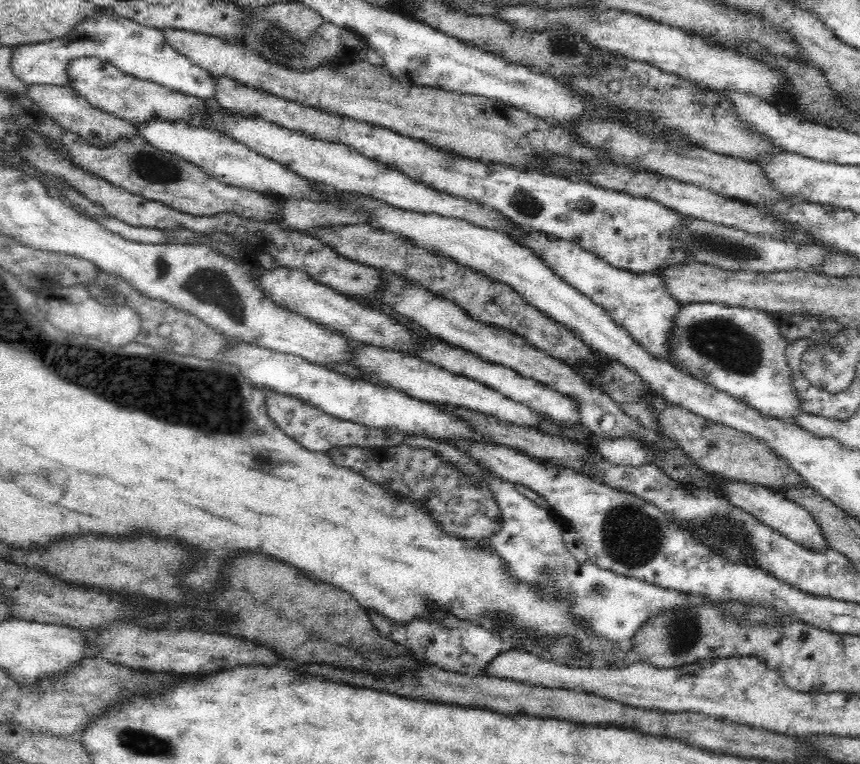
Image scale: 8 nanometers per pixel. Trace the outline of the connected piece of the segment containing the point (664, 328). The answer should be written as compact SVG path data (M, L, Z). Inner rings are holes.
M511 224L511 228L507 229L506 233L516 243L520 243L538 255L560 279L607 310L612 320L618 326L624 327L630 333L630 337L646 349L646 352L670 363L667 341L671 340L672 322L684 304L667 294L661 276L654 272L633 273L616 268L574 241L554 238L542 231L524 230L516 224Z

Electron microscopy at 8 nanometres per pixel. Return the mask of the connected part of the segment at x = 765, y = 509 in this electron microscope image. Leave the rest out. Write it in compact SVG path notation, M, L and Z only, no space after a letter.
M705 472L704 479L708 480L711 486L714 487L714 490L735 507L749 512L754 518L761 521L762 524L769 525L770 528L782 533L782 536L792 540L796 545L801 545L803 548L810 550L830 549L819 524L812 518L810 512L803 506L784 498L782 494L755 484L746 484L742 481L725 481L719 476L712 476Z

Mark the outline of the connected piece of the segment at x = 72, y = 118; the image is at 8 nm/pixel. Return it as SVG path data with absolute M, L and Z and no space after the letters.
M24 84L26 85L26 96L34 101L40 110L51 119L54 119L62 128L81 136L94 146L104 147L117 139L137 138L137 129L130 121L119 119L117 116L108 115L92 106L86 98L78 94L72 87L54 86L50 84Z

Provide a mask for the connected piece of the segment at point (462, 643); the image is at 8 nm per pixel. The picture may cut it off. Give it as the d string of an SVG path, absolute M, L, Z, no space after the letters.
M370 612L370 620L374 620L374 628L378 628L382 636L390 636L398 644L406 644L406 648L413 652L416 660L422 660L427 665L435 664L448 672L470 676L482 675L490 660L504 650L504 640L501 636L496 636L497 633L490 631L490 628L458 620L446 612L438 612L434 614L434 618L436 620L414 620L408 626L400 626L376 612Z

